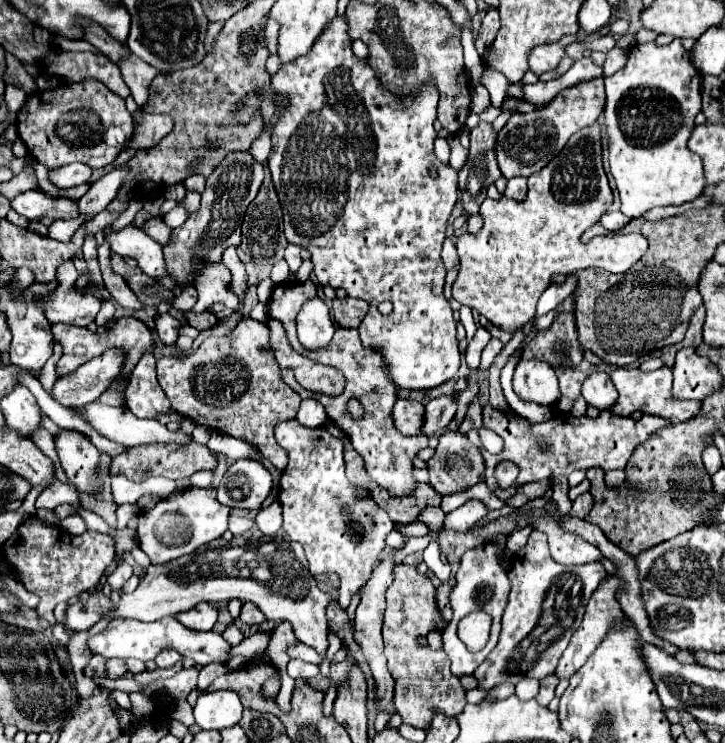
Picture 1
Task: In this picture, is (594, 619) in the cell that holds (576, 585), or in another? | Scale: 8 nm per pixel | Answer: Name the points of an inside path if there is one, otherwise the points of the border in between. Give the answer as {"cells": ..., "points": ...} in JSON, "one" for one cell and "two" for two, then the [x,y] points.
{"cells":"two","points":[[554,674],[556,665],[558,665],[562,653],[568,648],[572,635],[582,624],[586,607],[594,591],[597,591],[599,584],[607,576]]}

